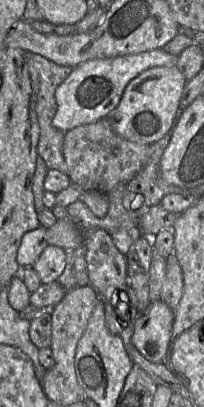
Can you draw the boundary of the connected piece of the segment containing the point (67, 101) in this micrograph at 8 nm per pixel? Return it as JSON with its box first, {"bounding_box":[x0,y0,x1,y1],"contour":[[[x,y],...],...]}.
{"bounding_box":[52,49,177,132],"contour":[[[154,49],[107,59],[92,59],[74,67],[55,91],[57,111],[52,125],[66,132],[106,118],[118,106],[126,86],[132,79],[149,68],[176,66],[177,61],[177,56],[163,49]]]}

